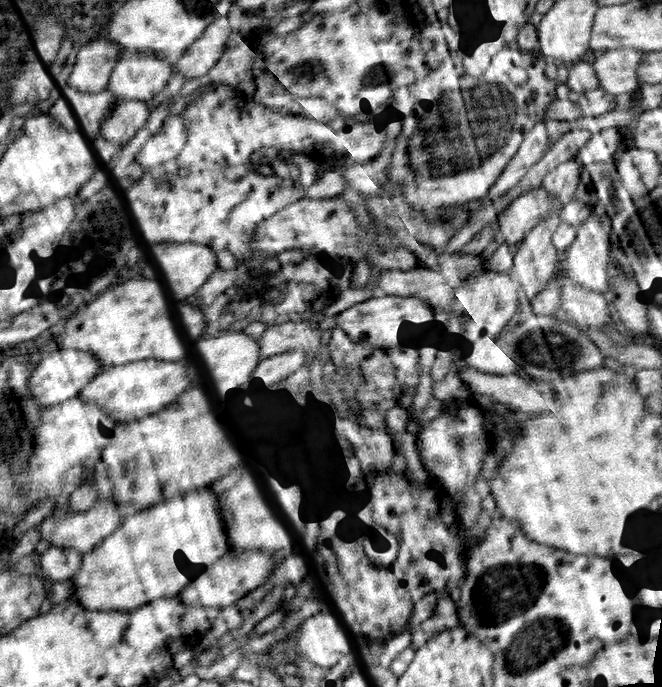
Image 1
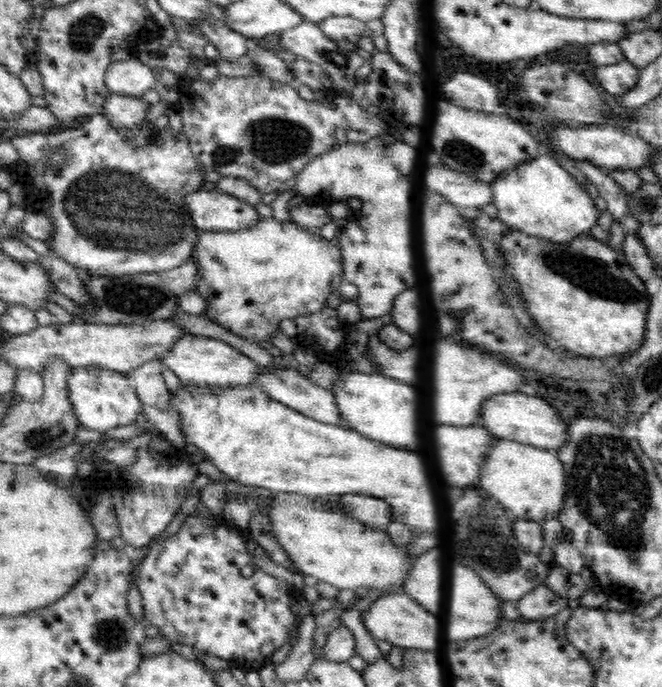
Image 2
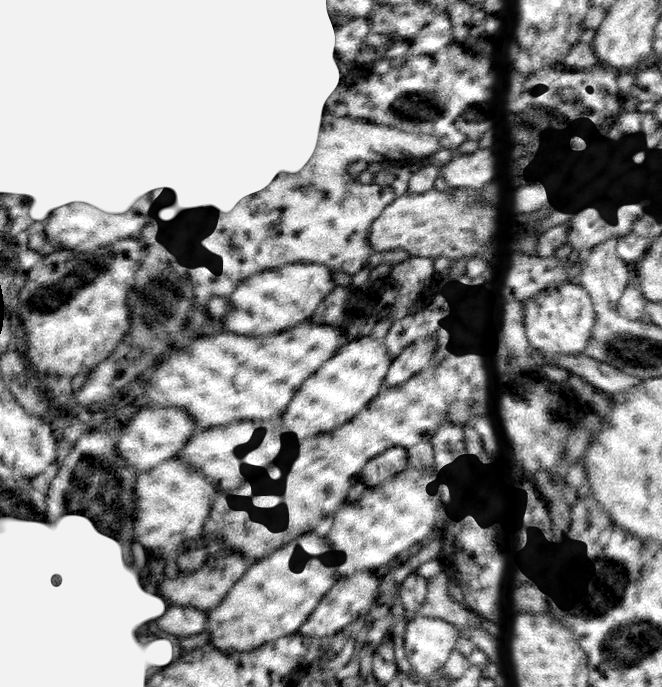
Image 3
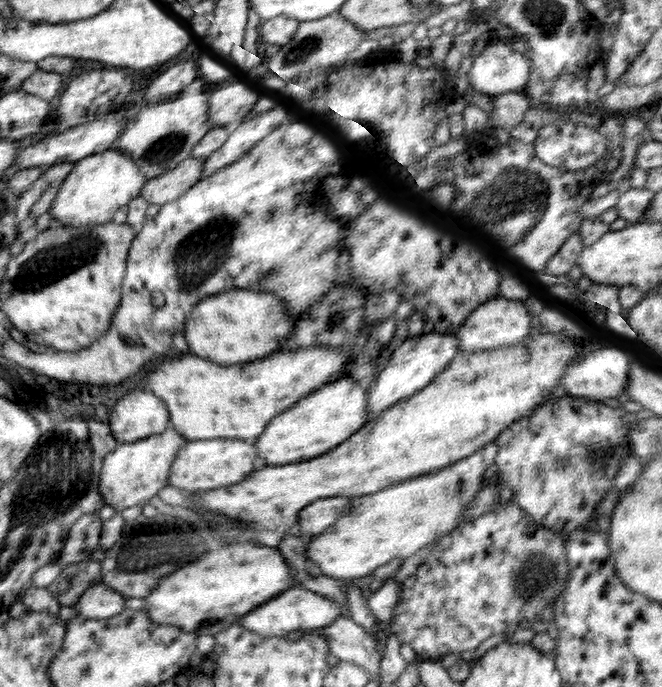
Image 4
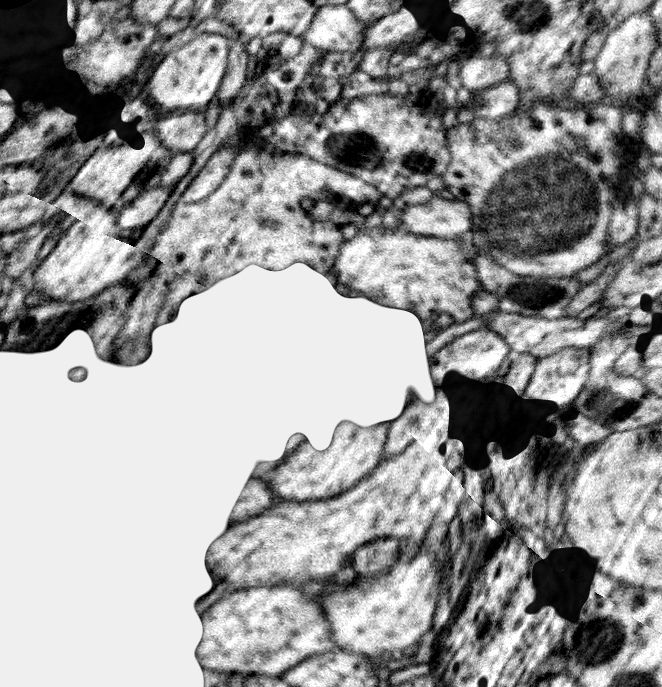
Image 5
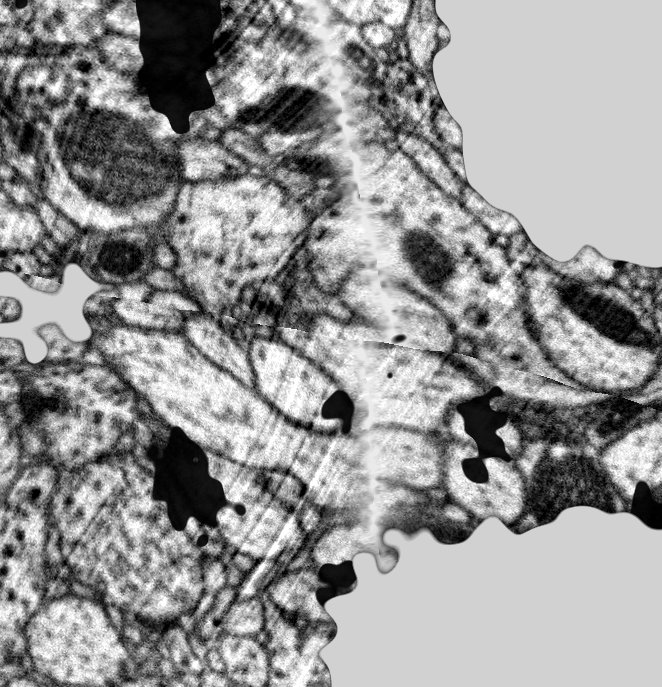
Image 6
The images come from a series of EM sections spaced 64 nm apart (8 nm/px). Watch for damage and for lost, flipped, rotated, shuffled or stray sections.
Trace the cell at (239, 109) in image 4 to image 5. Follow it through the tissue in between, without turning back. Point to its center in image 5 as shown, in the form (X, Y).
(181, 132)

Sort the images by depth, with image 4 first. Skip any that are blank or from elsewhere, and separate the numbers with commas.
4, 6, 2, 5, 3, 1

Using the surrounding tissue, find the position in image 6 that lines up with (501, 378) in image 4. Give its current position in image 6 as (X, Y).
(133, 347)

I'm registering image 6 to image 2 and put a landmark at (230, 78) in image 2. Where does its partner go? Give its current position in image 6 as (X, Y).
(280, 45)

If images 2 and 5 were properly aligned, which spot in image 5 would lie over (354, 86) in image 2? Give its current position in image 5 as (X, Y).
(280, 100)

